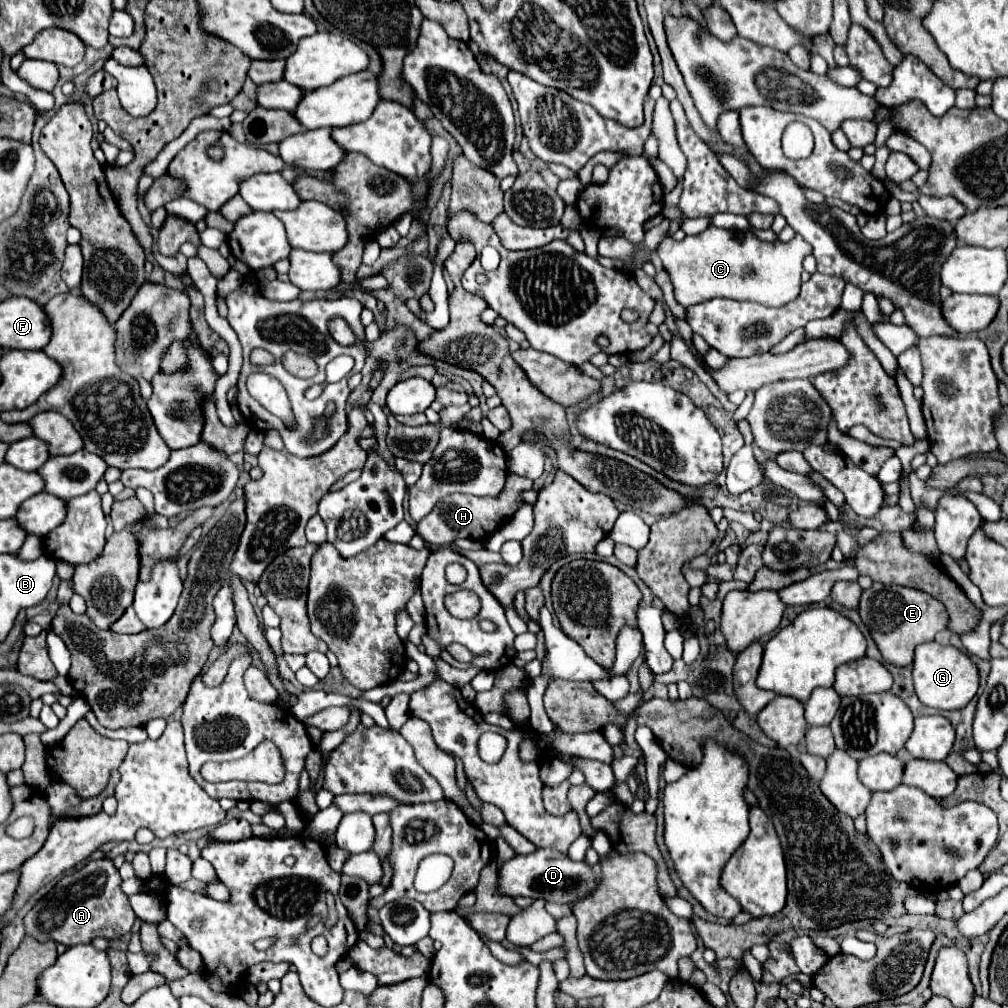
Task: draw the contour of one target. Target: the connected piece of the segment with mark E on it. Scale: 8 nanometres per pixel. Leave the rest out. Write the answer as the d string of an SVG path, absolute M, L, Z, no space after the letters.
M873 582L869 590L863 590L859 614L863 624L869 628L881 656L895 666L911 664L915 646L931 642L935 634L947 626L947 610L939 600L913 588L887 586L881 582Z

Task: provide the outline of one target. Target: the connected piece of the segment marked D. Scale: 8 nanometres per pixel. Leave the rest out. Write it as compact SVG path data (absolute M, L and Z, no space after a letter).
M537 848L533 854L515 856L503 862L503 866L497 872L497 892L509 898L531 896L531 898L545 898L557 904L567 904L593 890L595 890L595 876L591 866L587 866L583 860L573 862L567 858L567 854L561 854L557 850Z

